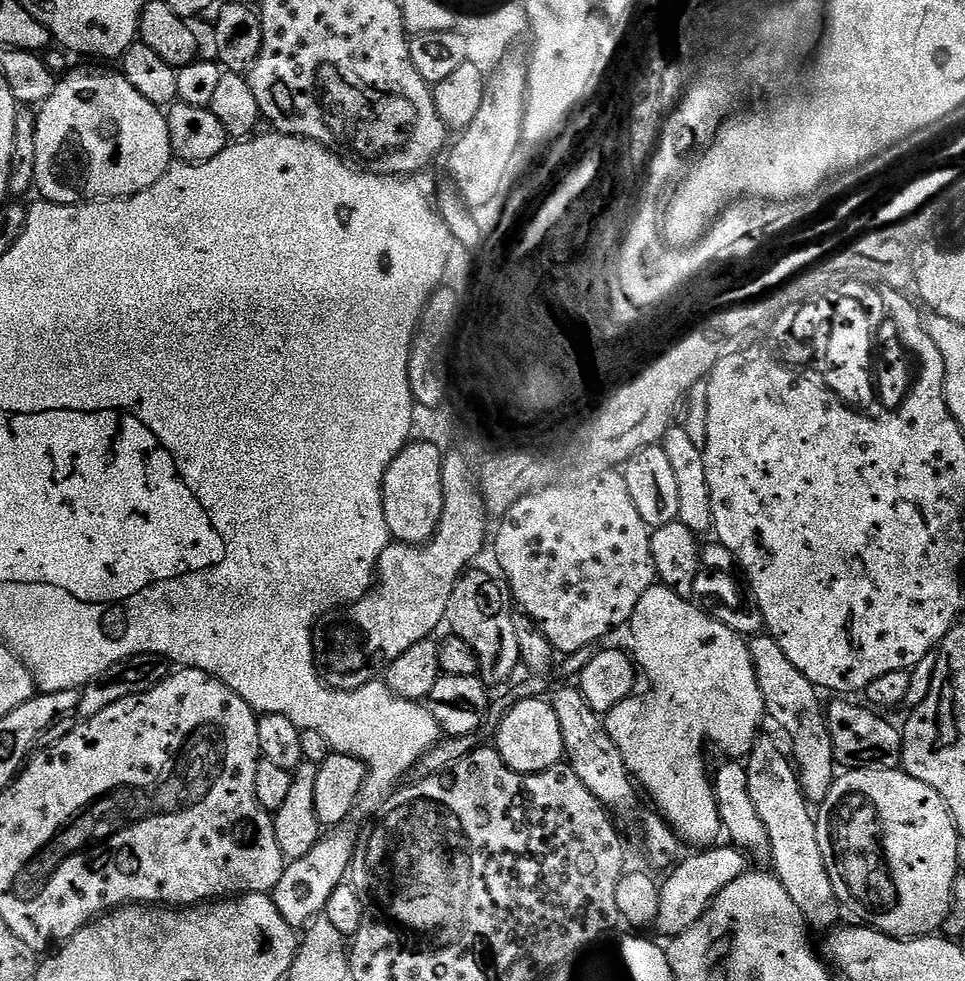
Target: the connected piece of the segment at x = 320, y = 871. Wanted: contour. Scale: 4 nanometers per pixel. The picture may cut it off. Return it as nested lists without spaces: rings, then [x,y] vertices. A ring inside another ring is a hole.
[[[351,823],[337,824],[329,834],[321,835],[319,842],[302,858],[291,861],[285,867],[278,886],[272,889],[270,895],[278,913],[288,924],[307,926],[325,911],[330,896],[335,888],[345,883],[352,867],[354,850],[356,849],[357,829],[351,828]]]

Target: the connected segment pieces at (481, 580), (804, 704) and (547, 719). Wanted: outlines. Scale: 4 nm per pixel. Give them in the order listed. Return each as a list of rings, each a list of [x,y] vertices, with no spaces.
[[[471,572],[461,576],[454,586],[454,594],[450,594],[446,624],[452,627],[449,628],[451,635],[462,638],[462,642],[470,646],[476,656],[480,679],[489,686],[507,685],[507,680],[515,674],[516,668],[521,667],[518,634],[514,634],[514,612],[508,609],[510,600],[501,585],[500,589],[490,577],[480,572]]]
[[[761,634],[748,640],[750,658],[756,667],[758,690],[762,690],[764,710],[769,721],[772,720],[788,735],[792,743],[791,759],[799,773],[801,790],[812,806],[818,806],[830,794],[834,773],[838,765],[832,759],[832,739],[828,729],[828,717],[825,705],[820,705],[821,693],[815,684],[786,658],[782,646],[773,636]]]
[[[547,699],[523,700],[518,702],[502,718],[494,737],[496,753],[506,762],[506,766],[515,772],[541,772],[556,767],[565,759],[562,742],[562,726],[558,726],[558,714],[554,714],[551,703]]]

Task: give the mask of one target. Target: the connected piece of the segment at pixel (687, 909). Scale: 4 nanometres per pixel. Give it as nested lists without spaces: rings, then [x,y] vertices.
[[[708,846],[703,850],[693,851],[696,852],[693,856],[686,857],[687,855],[685,855],[671,869],[673,872],[662,880],[658,918],[654,928],[655,931],[660,931],[664,938],[675,938],[681,936],[686,930],[690,930],[690,926],[694,926],[694,922],[698,922],[698,918],[702,918],[702,914],[706,914],[706,910],[712,905],[712,899],[722,890],[726,890],[726,886],[730,886],[730,882],[734,882],[734,878],[749,871],[749,857],[739,848],[735,846],[720,847]]]

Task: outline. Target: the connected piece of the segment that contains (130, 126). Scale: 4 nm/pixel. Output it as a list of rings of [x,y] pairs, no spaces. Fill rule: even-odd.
[[[80,68],[74,72],[57,79],[54,94],[50,94],[50,98],[46,98],[46,102],[36,112],[35,191],[40,191],[39,195],[52,204],[86,204],[97,200],[124,200],[142,190],[150,190],[150,186],[154,186],[154,182],[158,182],[158,178],[162,178],[162,174],[166,174],[166,170],[174,163],[167,115],[156,105],[146,102],[146,98],[142,98],[142,94],[138,94],[138,90],[134,90],[134,86],[130,86],[128,79],[119,71],[103,72],[100,68]]]

